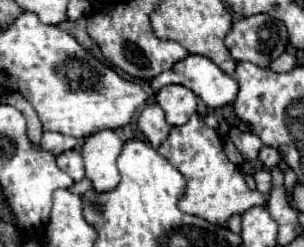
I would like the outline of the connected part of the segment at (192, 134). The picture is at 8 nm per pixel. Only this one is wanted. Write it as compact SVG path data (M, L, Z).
M198 112L184 126L174 126L158 152L166 156L186 178L186 192L178 200L178 208L186 214L194 214L212 224L226 226L232 214L244 214L248 208L262 206L266 202L264 194L246 186L240 168L226 158L218 132L206 126Z

